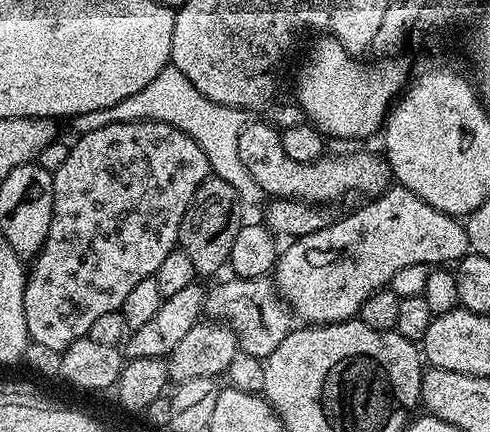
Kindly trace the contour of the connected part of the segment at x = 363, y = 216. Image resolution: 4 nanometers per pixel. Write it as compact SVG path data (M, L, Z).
M393 185L381 195L361 202L357 211L345 219L329 222L320 231L292 239L289 247L279 252L274 268L274 282L281 299L288 304L293 316L308 325L343 323L359 312L361 305L375 291L389 286L400 269L410 265L452 265L469 254L468 228L455 215L447 215L422 201L410 189Z

